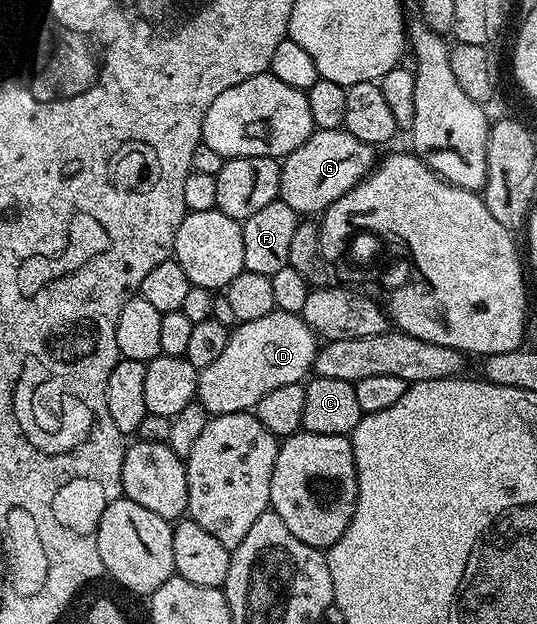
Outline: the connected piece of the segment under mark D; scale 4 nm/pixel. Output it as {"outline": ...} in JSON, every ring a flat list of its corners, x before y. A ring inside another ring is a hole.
{"outline":[[274,309,267,317,237,323,222,355,212,365,200,368,196,402,201,403,210,416,256,408,263,393,302,382,312,372,318,350,319,337,295,313]]}

